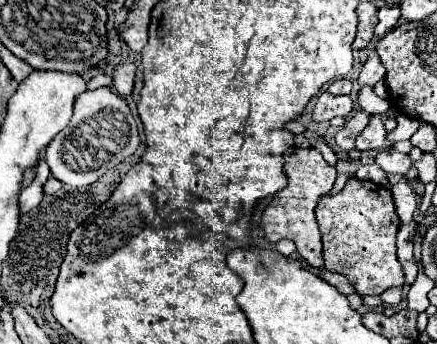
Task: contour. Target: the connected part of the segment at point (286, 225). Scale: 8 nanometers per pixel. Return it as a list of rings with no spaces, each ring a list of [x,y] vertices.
[[[290,147],[284,151],[284,173],[288,179],[288,185],[280,189],[272,201],[266,205],[262,211],[262,229],[264,229],[264,239],[270,243],[278,243],[280,239],[288,237],[296,243],[296,249],[302,259],[306,259],[312,267],[322,265],[322,239],[314,215],[314,207],[318,203],[318,197],[328,193],[334,185],[336,179],[336,169],[324,161],[324,157],[308,147]]]

